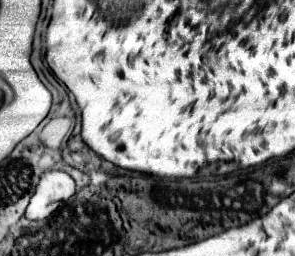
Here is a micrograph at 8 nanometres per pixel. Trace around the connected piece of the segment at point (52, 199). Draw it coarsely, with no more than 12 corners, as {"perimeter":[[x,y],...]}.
{"perimeter":[[42,174],[26,218],[44,220],[76,192],[70,174]]}

